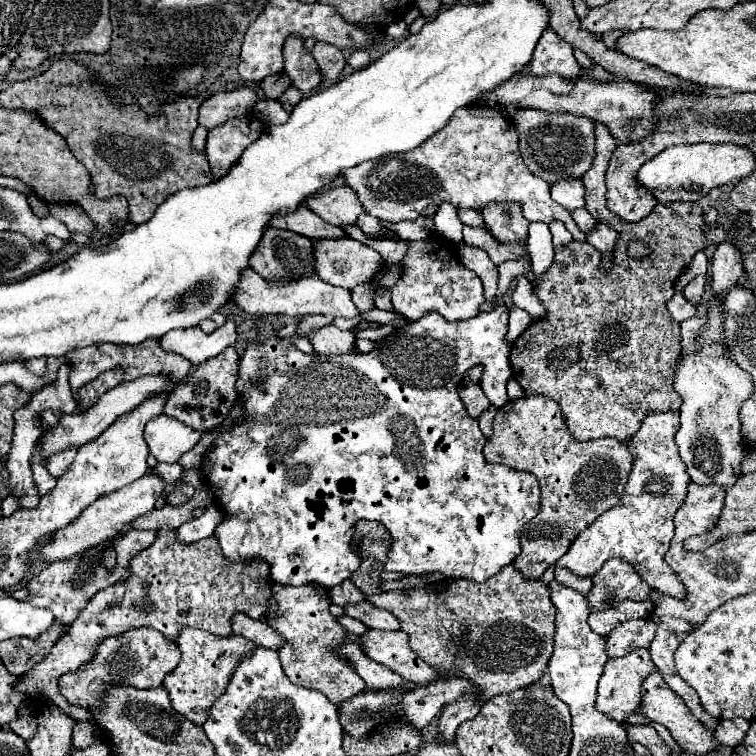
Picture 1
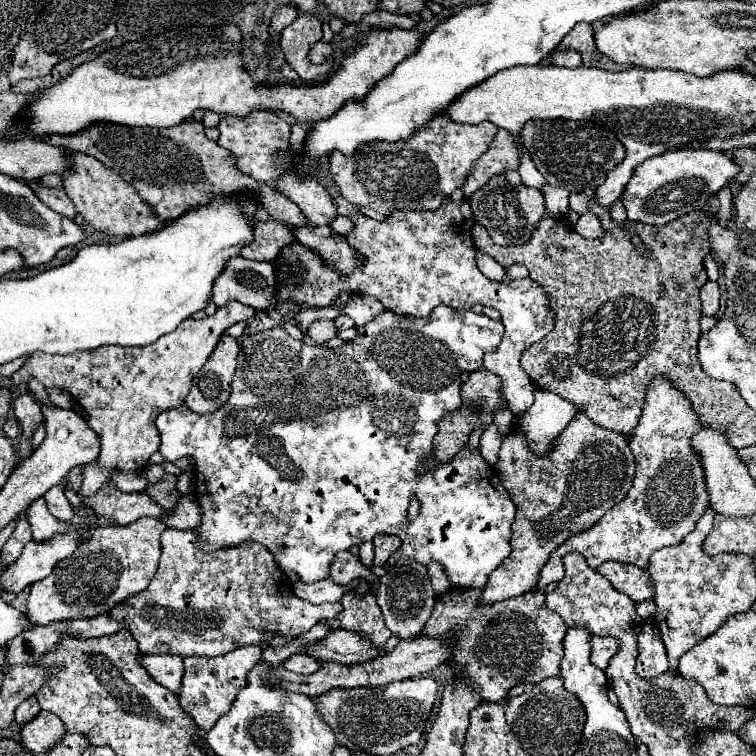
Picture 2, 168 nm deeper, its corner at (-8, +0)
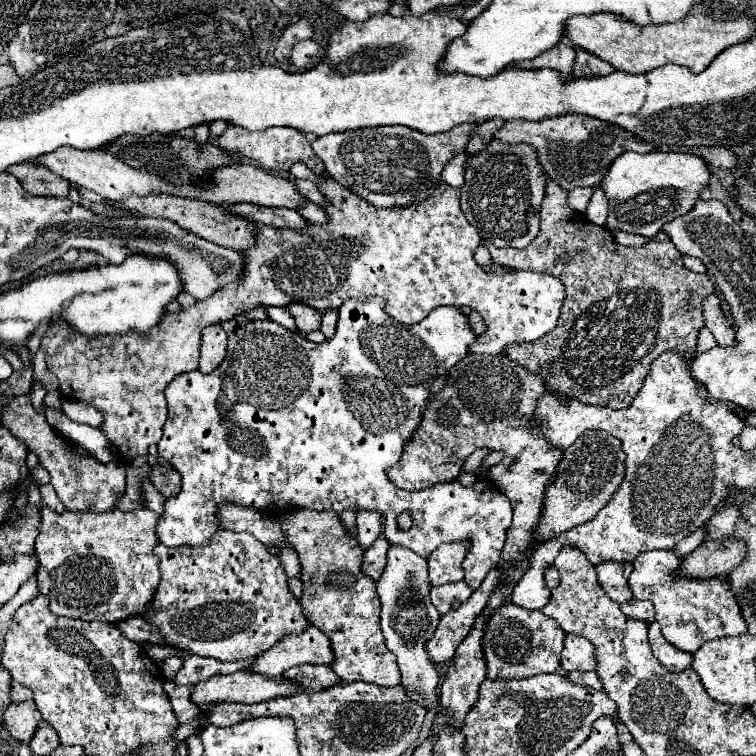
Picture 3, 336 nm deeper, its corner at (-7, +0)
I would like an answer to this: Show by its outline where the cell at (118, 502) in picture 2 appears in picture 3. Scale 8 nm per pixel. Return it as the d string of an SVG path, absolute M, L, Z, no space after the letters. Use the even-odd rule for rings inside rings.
M17 396L5 404L1 422L11 430L15 438L25 442L27 448L37 454L43 468L51 474L51 484L67 510L97 514L113 512L117 508L117 502L125 494L125 466L121 466L121 462L103 464L89 452L85 452L81 446L73 444L61 434L55 434L55 430L47 422L43 422L43 416L35 412L27 396Z

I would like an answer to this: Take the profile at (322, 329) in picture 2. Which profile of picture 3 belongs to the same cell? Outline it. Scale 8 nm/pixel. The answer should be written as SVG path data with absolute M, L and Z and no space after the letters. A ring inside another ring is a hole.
M291 304L291 306L287 306L287 310L295 318L297 328L301 332L313 332L313 330L321 328L321 312L317 312L315 308L305 306L305 304Z

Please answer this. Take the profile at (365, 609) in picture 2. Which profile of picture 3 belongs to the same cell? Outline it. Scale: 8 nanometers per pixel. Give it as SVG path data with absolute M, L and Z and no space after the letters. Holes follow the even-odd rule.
M287 512L279 518L281 528L285 528L285 534L293 544L297 544L297 554L301 556L301 568L305 576L301 576L303 582L303 598L301 604L305 608L305 616L311 622L311 626L321 628L329 638L331 646L335 652L335 662L331 664L333 672L345 680L363 680L363 682L373 682L379 686L399 686L401 684L401 672L397 666L395 656L389 652L385 646L383 632L379 628L379 612L381 604L377 600L377 590L375 582L361 572L361 558L363 558L363 548L357 544L357 540L345 536L345 528L337 516L329 516L329 512ZM325 532L333 532L333 540L325 540Z

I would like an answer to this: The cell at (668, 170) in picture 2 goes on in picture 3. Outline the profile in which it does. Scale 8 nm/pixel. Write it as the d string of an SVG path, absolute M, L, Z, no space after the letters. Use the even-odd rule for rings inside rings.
M659 150L649 154L625 152L611 164L605 180L601 182L601 188L609 198L607 228L619 228L623 232L635 232L653 238L663 224L693 210L701 198L701 192L709 188L709 180L711 168L697 154Z

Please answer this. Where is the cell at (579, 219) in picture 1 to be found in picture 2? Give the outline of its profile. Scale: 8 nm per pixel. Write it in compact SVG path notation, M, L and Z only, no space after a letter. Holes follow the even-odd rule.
M570 194L570 208L578 214L586 214L588 212L588 196L586 194Z

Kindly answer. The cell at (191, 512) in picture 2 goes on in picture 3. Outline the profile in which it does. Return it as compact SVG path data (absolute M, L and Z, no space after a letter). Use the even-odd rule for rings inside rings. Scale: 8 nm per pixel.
M145 480L145 482L143 482L147 508L149 508L149 510L153 510L153 512L157 512L159 516L163 516L163 512L165 512L165 500L167 500L167 498L163 498L163 496L161 496L161 494L157 494L157 492L153 492L153 488L155 488L155 486L153 486L149 480Z

